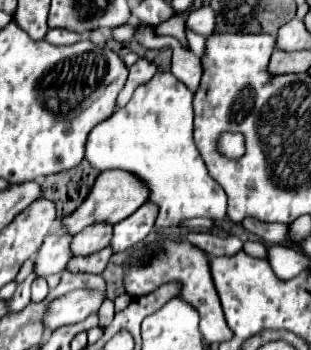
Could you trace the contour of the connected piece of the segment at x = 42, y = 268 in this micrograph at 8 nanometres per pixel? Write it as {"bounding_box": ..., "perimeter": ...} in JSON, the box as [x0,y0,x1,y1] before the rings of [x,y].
{"bounding_box":[34,228,72,278],"perimeter":[[[64,228],[52,230],[34,258],[34,274],[40,278],[60,274],[70,260],[70,242],[72,238]]]}

